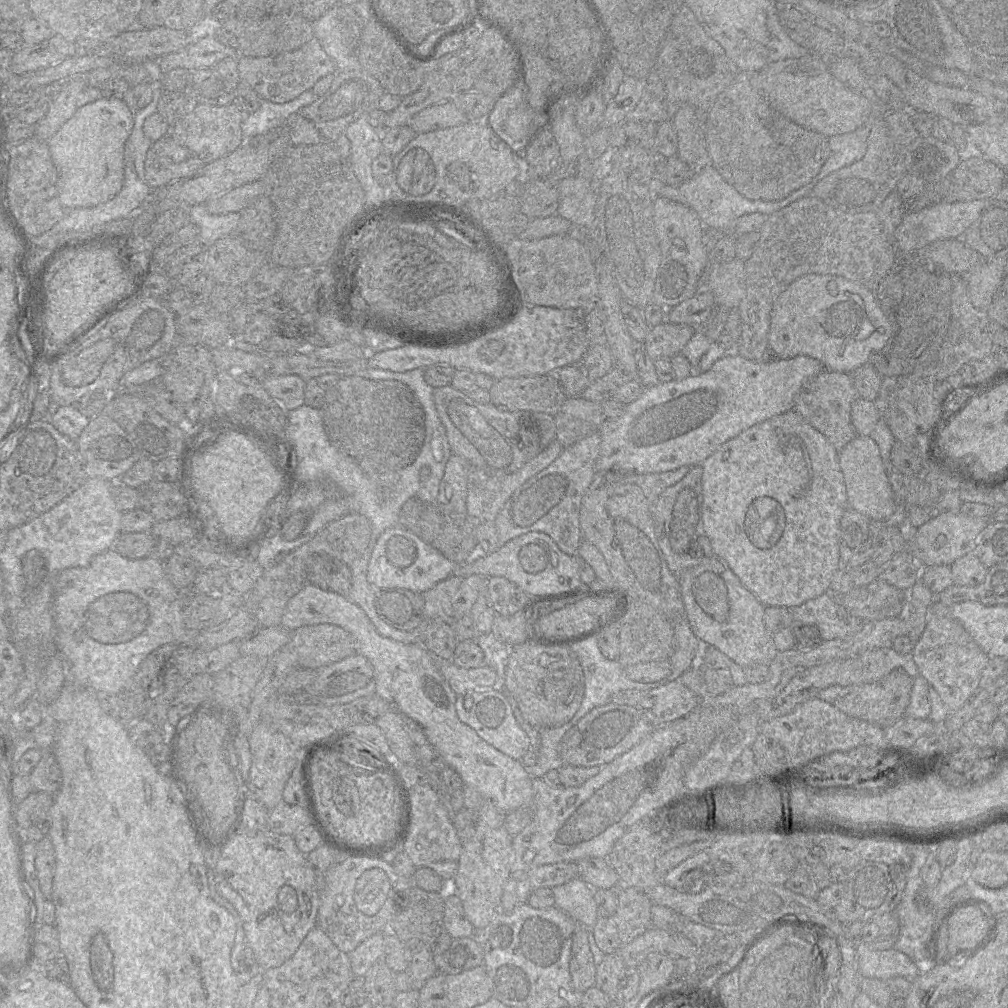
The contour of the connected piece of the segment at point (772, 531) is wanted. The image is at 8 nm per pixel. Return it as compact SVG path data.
M790 410L753 425L742 431L738 436L728 440L702 463L702 468L702 521L712 551L714 555L726 561L741 583L765 607L794 608L829 592L834 573L842 567L840 559L840 521L849 508L849 503L844 475L839 463L839 451L822 433L798 412Z

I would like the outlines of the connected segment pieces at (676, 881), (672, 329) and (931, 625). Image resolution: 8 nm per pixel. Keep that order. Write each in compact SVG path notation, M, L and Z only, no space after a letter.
M701 851L674 868L663 877L662 882L674 889L696 891L702 886L703 874L708 875L708 855Z
M667 321L651 328L642 348L652 360L671 359L682 349L696 332L697 328Z
M929 616L925 628L912 651L913 660L923 676L940 695L949 712L959 710L969 699L975 689L982 685L982 671L989 656L982 651L965 628L950 616Z

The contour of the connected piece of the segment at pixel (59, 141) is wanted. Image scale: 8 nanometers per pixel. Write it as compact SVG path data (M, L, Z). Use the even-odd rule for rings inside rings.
M100 98L77 108L73 116L48 141L52 161L58 173L58 197L64 208L89 208L115 197L124 181L124 146L132 131L134 113L123 99Z

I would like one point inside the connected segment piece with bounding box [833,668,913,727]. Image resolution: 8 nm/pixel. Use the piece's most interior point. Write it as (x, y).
(882, 702)

